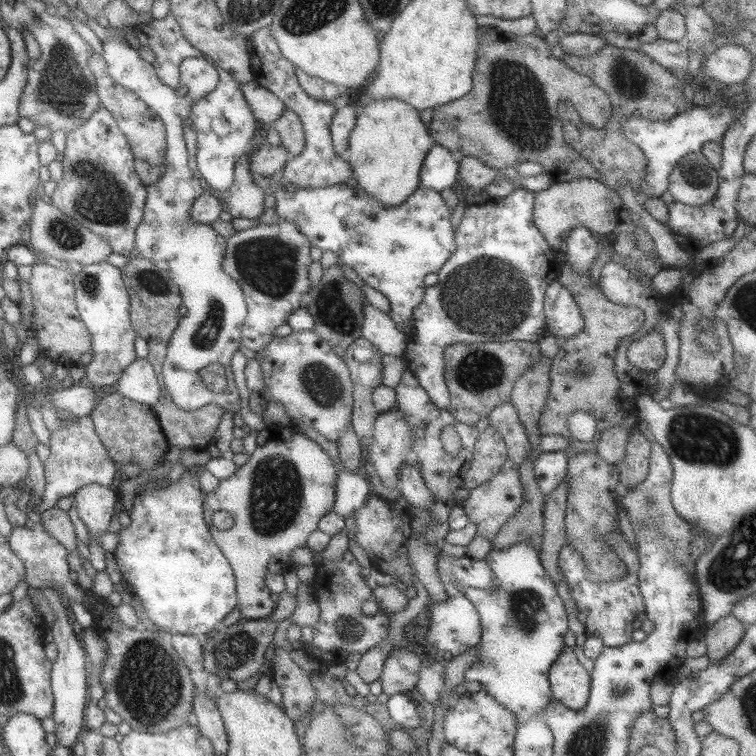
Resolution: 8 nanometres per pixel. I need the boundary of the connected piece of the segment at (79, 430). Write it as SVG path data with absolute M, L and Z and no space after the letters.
M89 415L72 421L58 421L58 423L61 427L50 433L48 443L50 453L43 462L45 488L43 498L34 507L37 513L55 506L59 498L73 494L83 485L97 483L109 487L118 467L101 444Z

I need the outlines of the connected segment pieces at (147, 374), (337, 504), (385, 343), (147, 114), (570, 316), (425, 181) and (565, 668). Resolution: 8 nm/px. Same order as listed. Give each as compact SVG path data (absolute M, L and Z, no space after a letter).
M136 358L121 372L112 390L129 400L150 407L159 400L160 386L157 384L152 366L146 358Z
M361 468L353 471L339 470L334 486L332 511L346 518L352 516L371 495L370 484Z
M363 302L361 337L373 344L382 355L389 354L403 359L407 337L389 315Z
M93 52L93 55L87 58L87 66L89 66L91 74L95 76L95 92L97 92L100 107L111 112L111 116L115 118L117 127L130 145L134 159L143 160L152 166L163 167L166 143L165 129L161 118L143 100L139 99L135 92L123 88L109 76L101 54Z
M554 280L548 284L543 298L543 316L547 334L559 342L572 337L583 328L583 317L568 288Z
M432 144L425 156L419 177L419 185L435 192L452 188L459 171L457 160L444 146Z
M564 646L549 668L548 682L553 698L562 708L581 710L590 692L587 670L576 660L571 647Z

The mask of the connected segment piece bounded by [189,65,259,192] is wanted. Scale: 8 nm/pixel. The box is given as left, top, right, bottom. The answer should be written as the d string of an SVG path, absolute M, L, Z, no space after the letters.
M217 68L217 86L191 104L189 118L196 135L196 168L198 175L210 186L210 190L225 192L231 189L234 180L234 165L239 158L251 156L254 130L259 124L253 116L238 82L222 68Z

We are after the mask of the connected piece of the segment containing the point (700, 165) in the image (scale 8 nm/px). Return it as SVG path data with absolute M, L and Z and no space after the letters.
M700 152L685 154L668 175L667 192L674 201L688 207L711 203L717 188L717 172Z

